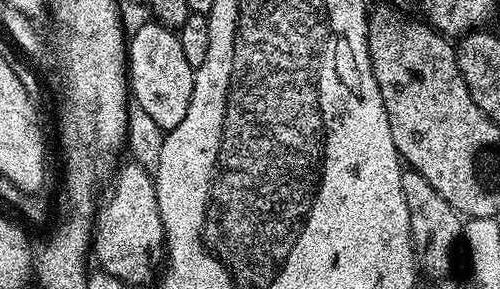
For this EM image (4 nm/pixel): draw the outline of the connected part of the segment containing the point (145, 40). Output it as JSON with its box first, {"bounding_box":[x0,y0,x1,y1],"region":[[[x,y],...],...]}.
{"bounding_box":[128,19,194,131],"region":[[[146,19],[135,33],[128,37],[128,85],[136,96],[136,104],[148,111],[149,117],[164,131],[180,127],[184,115],[188,115],[188,107],[192,103],[194,90],[194,70],[184,55],[184,47],[180,47],[177,32],[164,27],[159,21]]]}

